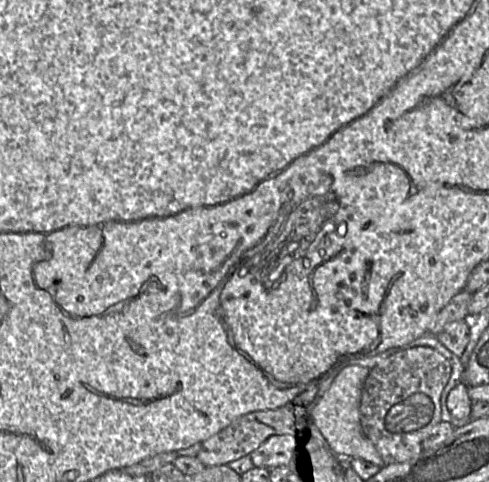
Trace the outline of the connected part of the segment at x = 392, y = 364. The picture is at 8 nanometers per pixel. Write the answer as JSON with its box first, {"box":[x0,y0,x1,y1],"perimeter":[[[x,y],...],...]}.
{"box":[360,346,452,465],"perimeter":[[[418,346],[396,352],[370,369],[362,389],[360,422],[384,465],[419,456],[423,442],[442,421],[441,394],[452,372],[449,361],[436,350]]]}

